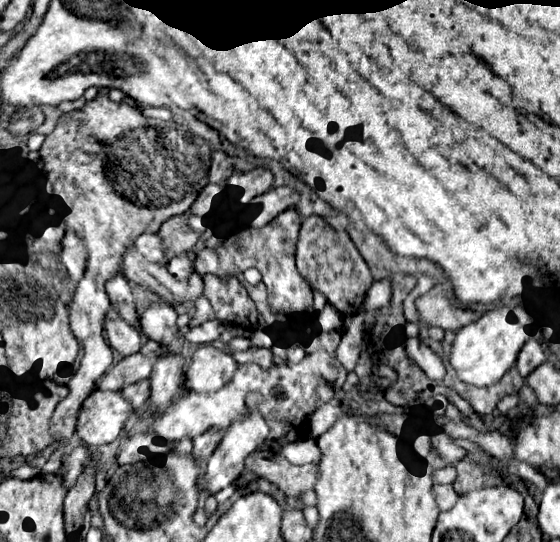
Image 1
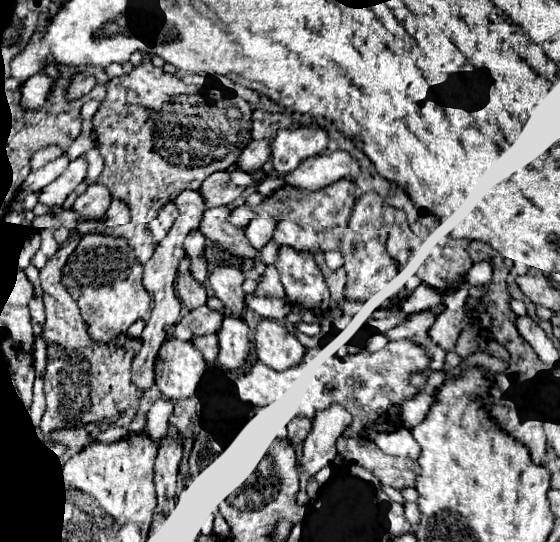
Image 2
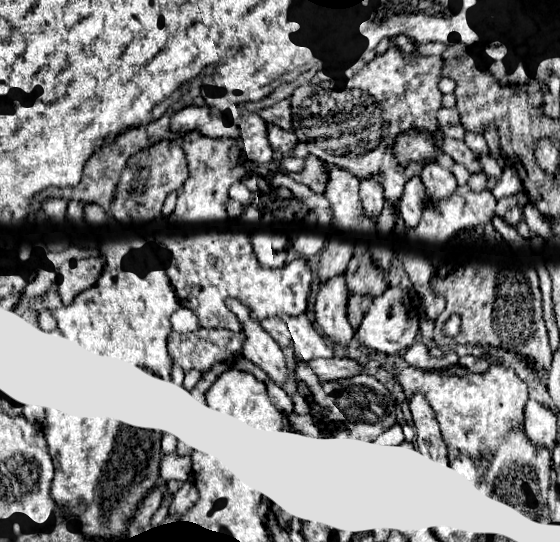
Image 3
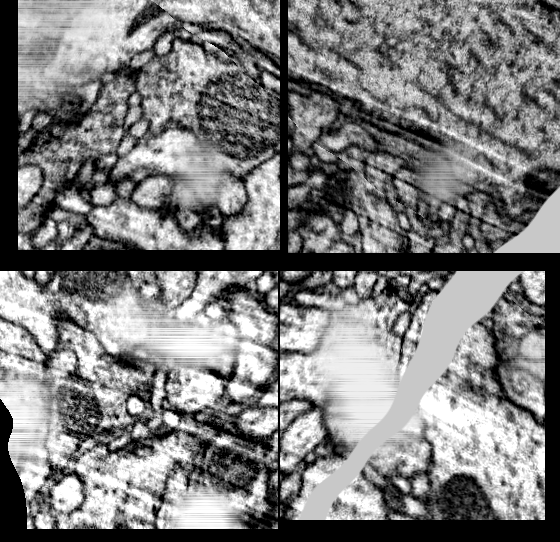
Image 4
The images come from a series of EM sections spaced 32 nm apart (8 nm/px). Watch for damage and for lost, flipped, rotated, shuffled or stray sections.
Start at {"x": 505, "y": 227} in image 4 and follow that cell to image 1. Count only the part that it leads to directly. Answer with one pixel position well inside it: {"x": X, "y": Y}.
{"x": 434, "y": 308}

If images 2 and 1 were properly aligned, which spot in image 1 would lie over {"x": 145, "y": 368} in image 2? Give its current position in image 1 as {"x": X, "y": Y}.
{"x": 69, "y": 415}

